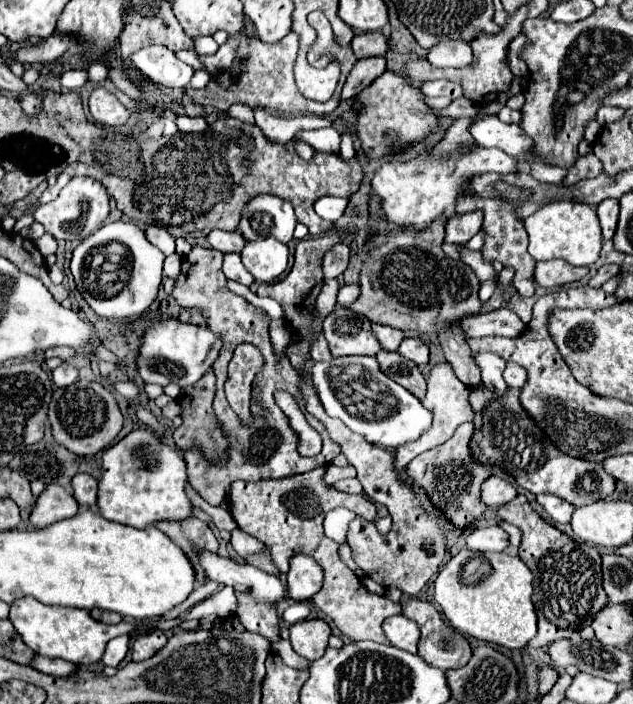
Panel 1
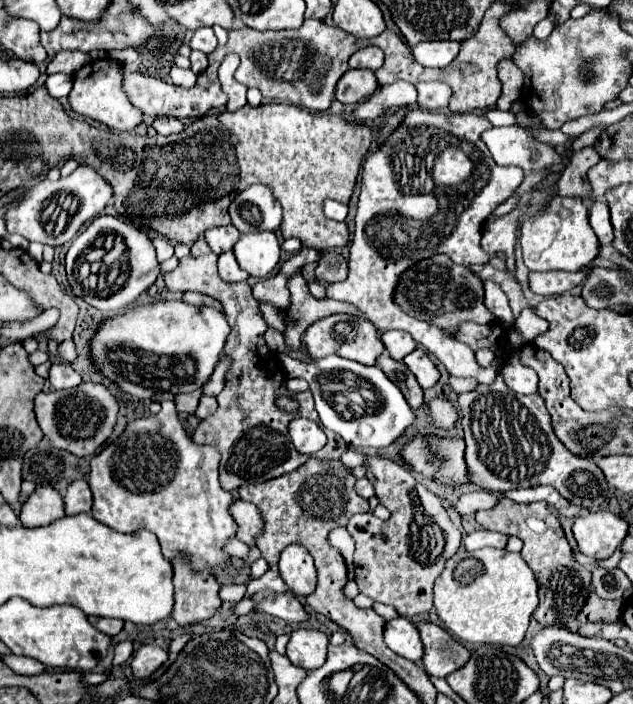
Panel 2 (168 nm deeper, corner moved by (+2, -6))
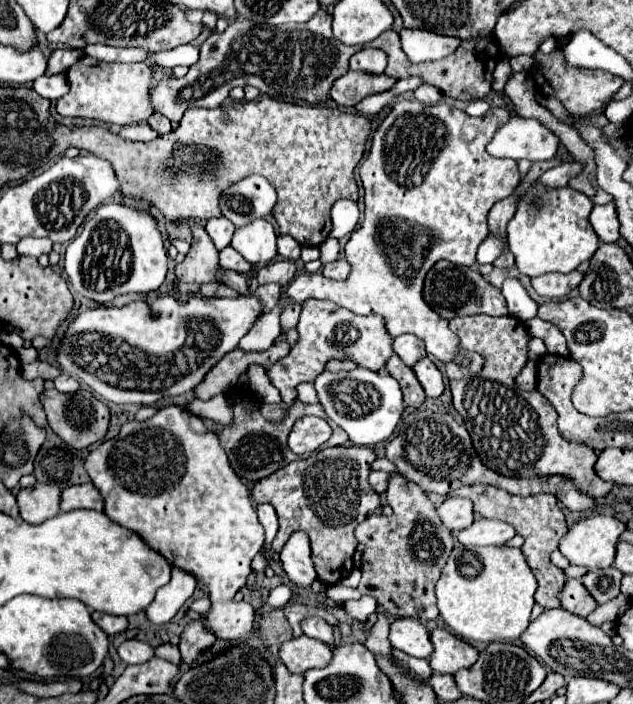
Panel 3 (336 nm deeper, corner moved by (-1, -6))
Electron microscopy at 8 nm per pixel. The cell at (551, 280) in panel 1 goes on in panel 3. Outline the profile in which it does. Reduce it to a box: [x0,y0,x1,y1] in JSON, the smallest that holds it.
[532,271,582,299]

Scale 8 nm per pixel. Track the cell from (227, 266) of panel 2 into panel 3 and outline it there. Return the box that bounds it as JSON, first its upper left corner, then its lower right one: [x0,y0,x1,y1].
[220,245,252,273]

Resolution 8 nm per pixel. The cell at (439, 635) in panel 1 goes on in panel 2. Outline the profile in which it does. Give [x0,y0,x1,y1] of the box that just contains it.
[417,621,469,677]

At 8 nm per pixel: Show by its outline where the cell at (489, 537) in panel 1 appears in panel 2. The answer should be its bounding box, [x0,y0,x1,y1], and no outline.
[463,529,507,551]

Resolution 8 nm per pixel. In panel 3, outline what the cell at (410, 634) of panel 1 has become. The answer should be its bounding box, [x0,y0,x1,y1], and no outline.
[388,619,434,659]

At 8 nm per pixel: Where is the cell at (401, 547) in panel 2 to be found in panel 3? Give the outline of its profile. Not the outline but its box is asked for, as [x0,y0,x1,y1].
[354,475,454,621]

